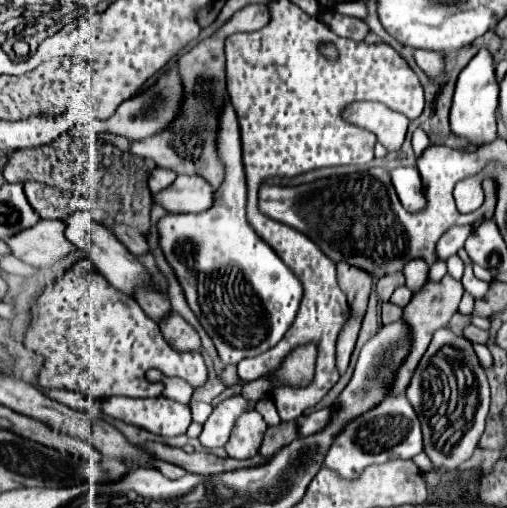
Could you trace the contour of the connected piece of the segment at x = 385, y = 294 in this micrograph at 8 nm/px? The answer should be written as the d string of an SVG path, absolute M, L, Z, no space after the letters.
M402 272L386 274L376 283L376 290L382 302L389 301L394 290L405 284L405 277Z

